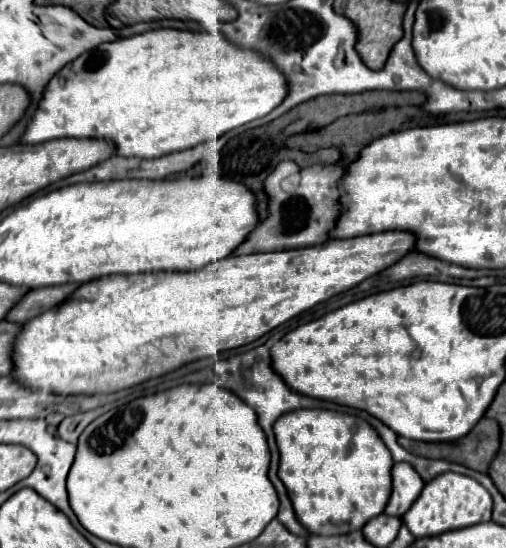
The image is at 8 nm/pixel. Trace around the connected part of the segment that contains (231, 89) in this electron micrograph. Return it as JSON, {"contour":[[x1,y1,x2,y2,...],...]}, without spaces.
{"contour":[[156,29,102,43,64,65,48,81,40,105,18,143,36,145,62,137,106,139,114,147,116,157,156,159,172,151,184,151,212,141,236,127,260,119,280,105,284,95,284,75,256,51,240,49,220,33]]}

